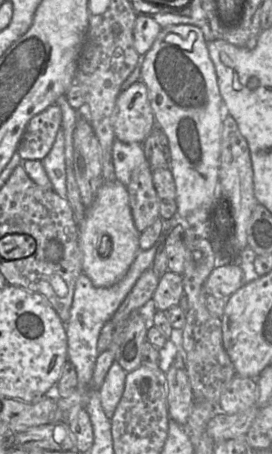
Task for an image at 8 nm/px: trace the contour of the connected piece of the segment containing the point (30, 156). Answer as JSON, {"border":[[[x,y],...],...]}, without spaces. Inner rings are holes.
{"border":[[[57,104],[33,116],[17,148],[21,159],[23,161],[44,159],[50,152],[60,127],[62,127],[62,111]]]}

